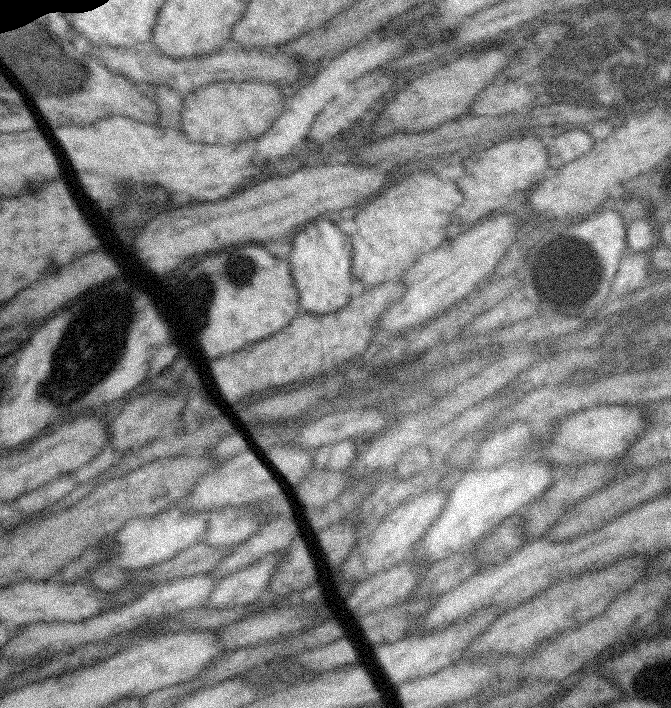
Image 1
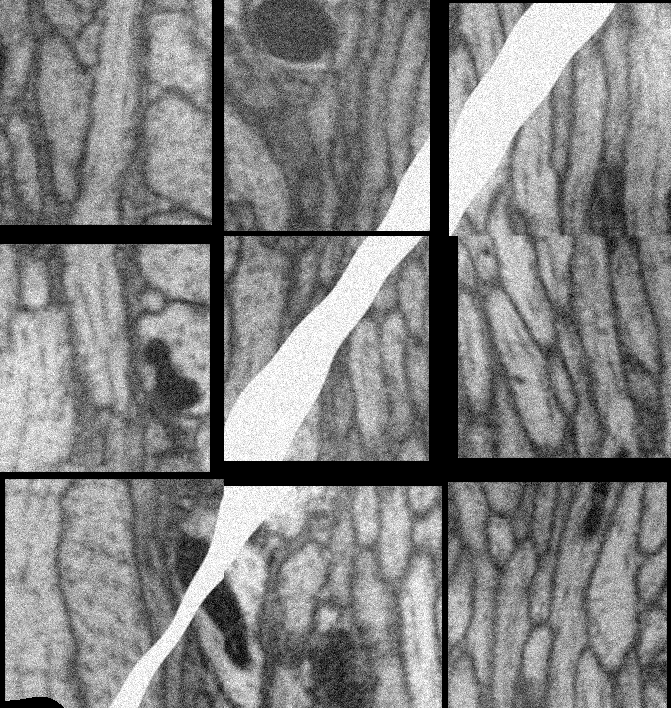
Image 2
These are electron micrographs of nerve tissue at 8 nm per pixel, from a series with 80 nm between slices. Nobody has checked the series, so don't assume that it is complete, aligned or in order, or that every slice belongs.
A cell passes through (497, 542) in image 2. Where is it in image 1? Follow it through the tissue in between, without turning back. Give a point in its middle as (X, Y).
(247, 585)

